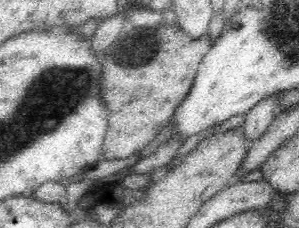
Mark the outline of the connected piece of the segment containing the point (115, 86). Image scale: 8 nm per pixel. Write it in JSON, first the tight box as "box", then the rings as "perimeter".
{"box":[100,25,210,159],"perimeter":[[[176,25],[123,30],[102,53],[102,99],[108,107],[110,127],[104,135],[100,159],[130,157],[154,141],[190,91],[198,66],[210,48],[208,34],[192,39]]]}

